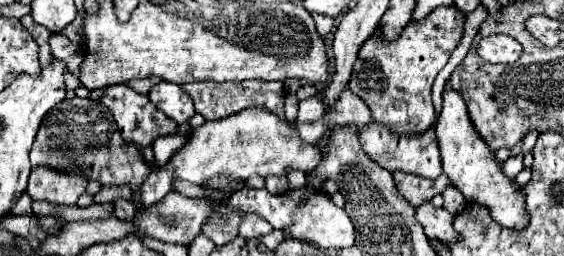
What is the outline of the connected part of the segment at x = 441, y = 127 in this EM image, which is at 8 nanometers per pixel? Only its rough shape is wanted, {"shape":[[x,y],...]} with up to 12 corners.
{"shape":[[444,88],[442,170],[502,228],[530,222],[524,188]]}

